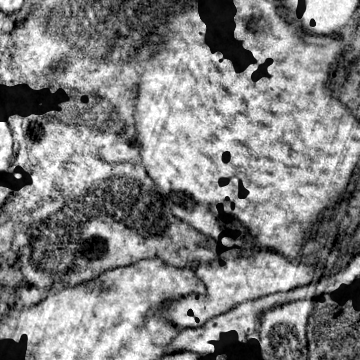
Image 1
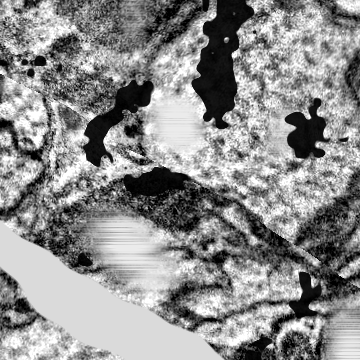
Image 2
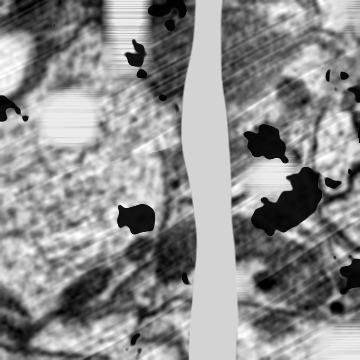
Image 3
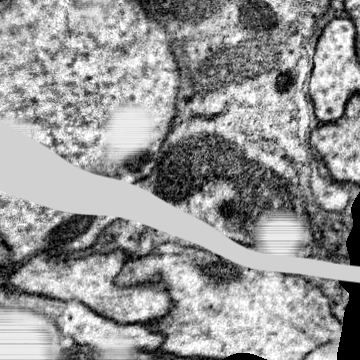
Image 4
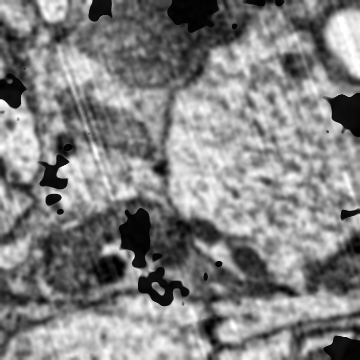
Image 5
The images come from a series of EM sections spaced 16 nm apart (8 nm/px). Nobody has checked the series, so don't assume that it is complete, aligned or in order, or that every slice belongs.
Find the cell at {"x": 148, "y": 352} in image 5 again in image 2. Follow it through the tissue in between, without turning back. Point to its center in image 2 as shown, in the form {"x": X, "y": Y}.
{"x": 89, "y": 355}

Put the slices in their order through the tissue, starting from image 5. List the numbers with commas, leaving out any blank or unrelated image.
5, 1, 2, 3, 4

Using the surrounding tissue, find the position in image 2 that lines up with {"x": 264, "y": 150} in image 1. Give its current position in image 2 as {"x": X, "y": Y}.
{"x": 269, "y": 142}

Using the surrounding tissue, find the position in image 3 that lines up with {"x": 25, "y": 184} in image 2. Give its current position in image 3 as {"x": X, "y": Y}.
{"x": 337, "y": 223}

